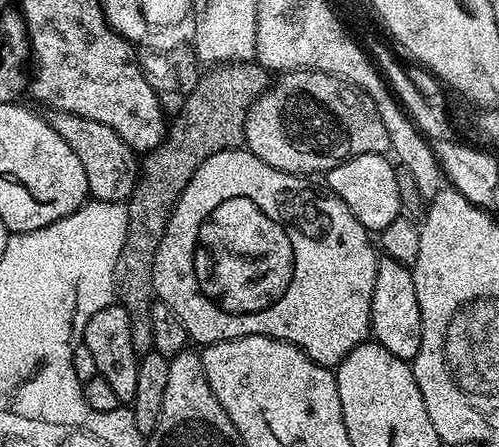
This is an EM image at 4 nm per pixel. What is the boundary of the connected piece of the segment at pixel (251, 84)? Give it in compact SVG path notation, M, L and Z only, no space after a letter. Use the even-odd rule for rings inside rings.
M234 60L227 64L218 64L209 67L203 73L194 86L189 96L183 97L180 109L176 117L171 117L166 128L166 139L142 160L142 171L139 173L136 189L128 197L128 233L126 242L120 245L120 257L112 267L115 299L128 311L130 318L130 342L134 342L134 350L138 354L153 351L152 347L152 301L154 299L154 265L156 264L156 251L160 240L164 237L164 231L168 220L172 216L172 208L176 199L186 190L194 170L210 158L210 154L218 154L227 148L238 148L244 144L244 123L248 117L248 107L262 95L270 83L270 73L267 68L252 60Z

